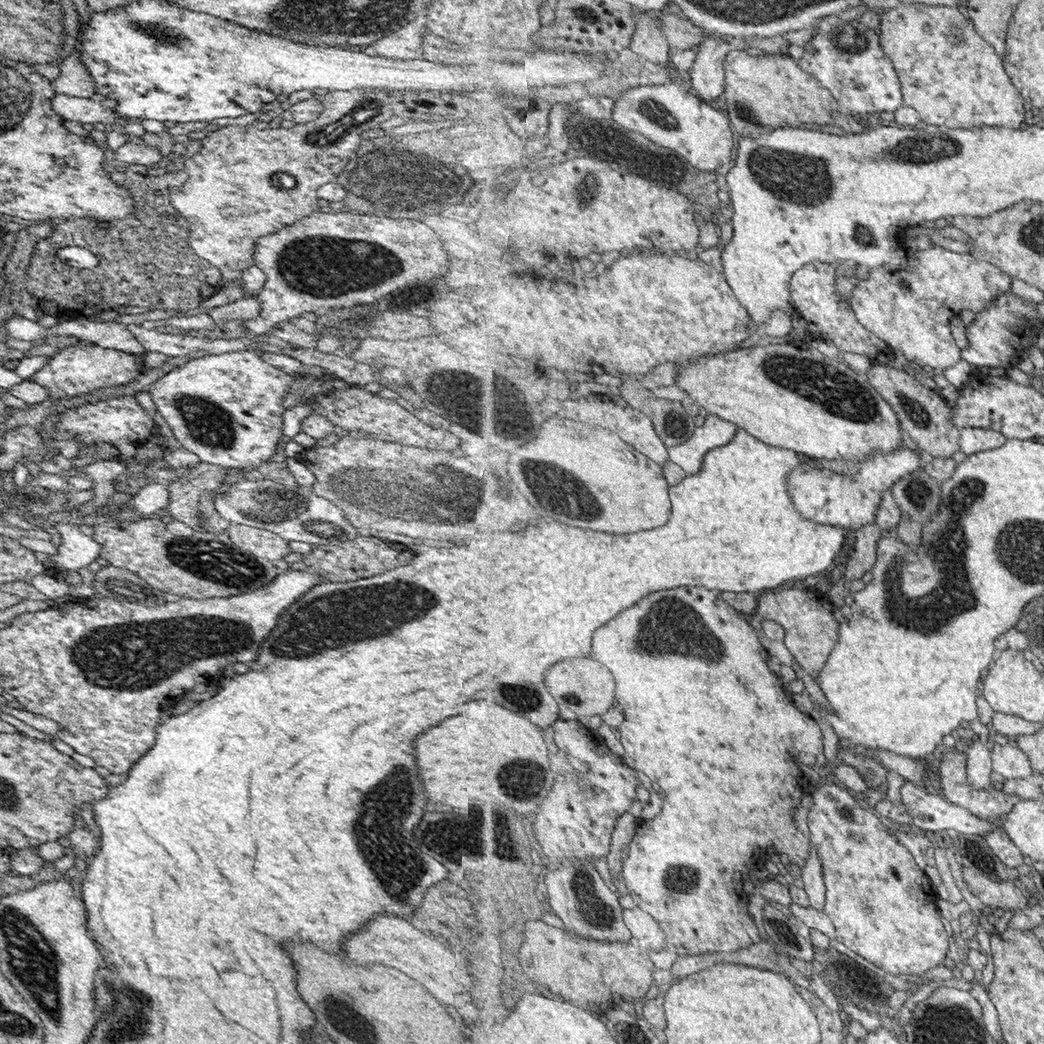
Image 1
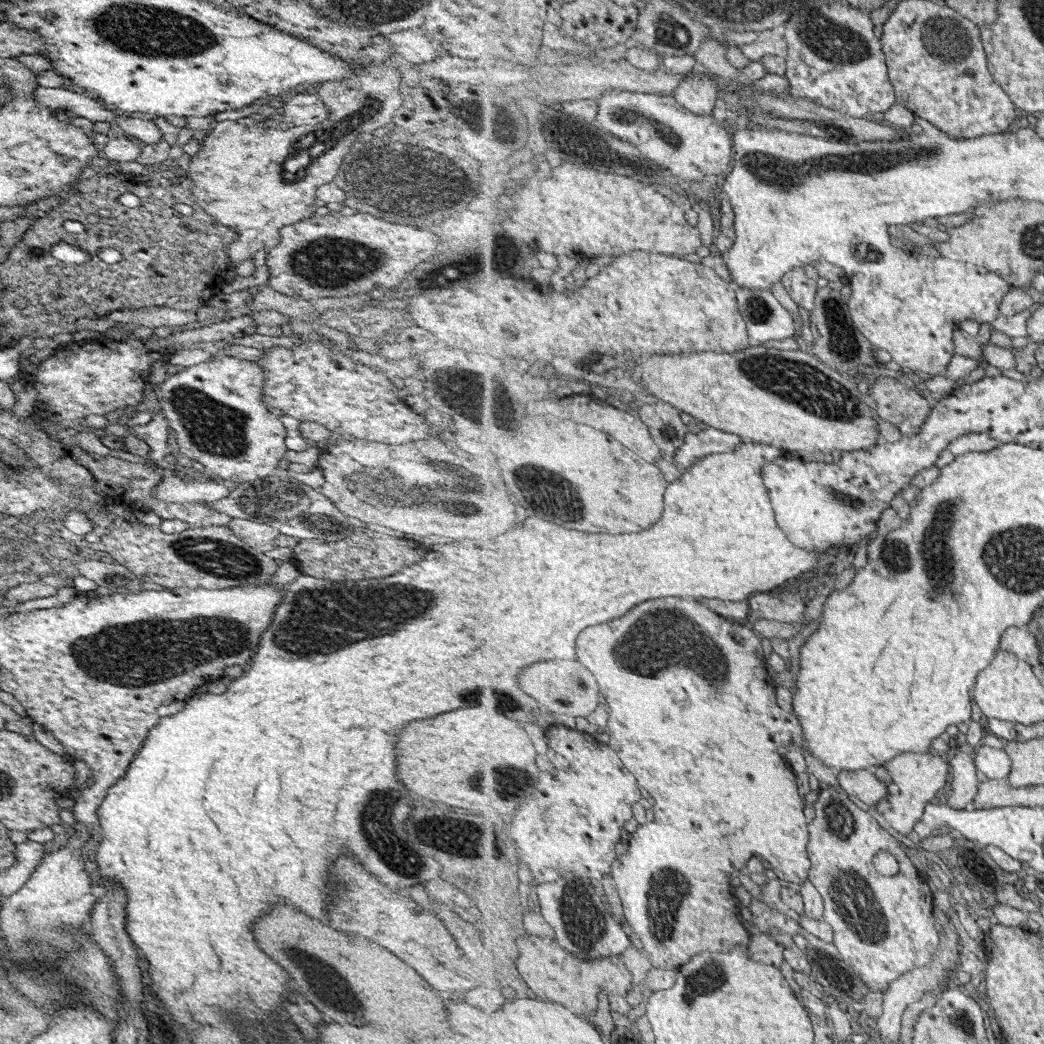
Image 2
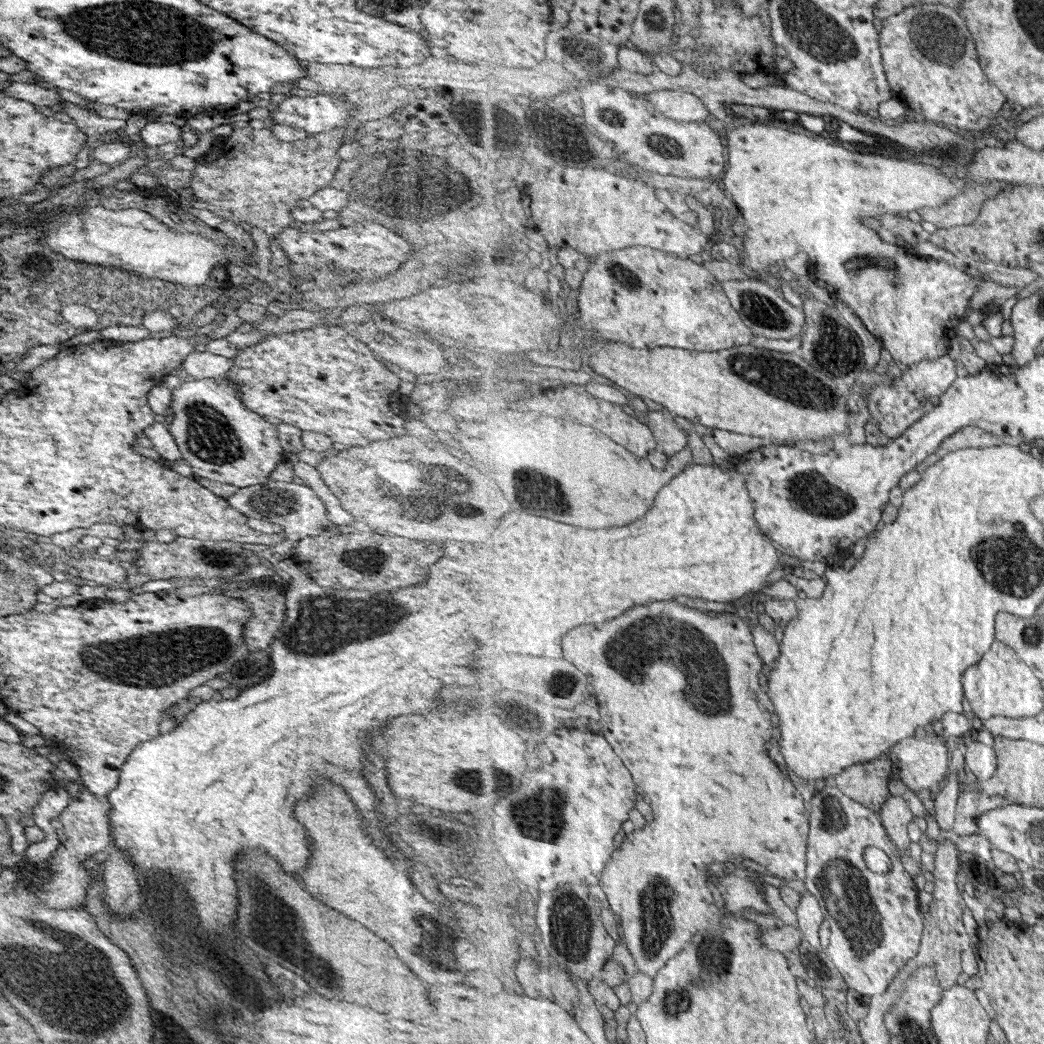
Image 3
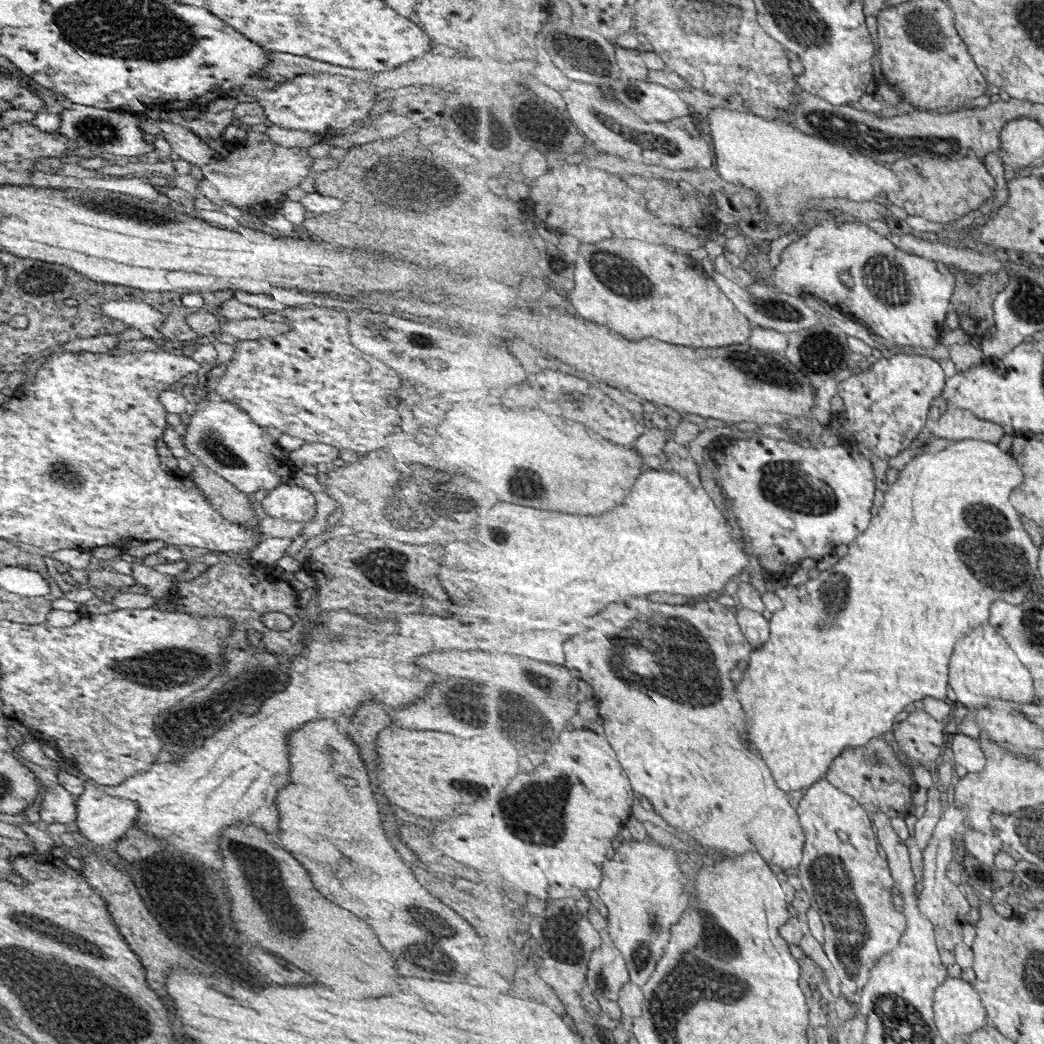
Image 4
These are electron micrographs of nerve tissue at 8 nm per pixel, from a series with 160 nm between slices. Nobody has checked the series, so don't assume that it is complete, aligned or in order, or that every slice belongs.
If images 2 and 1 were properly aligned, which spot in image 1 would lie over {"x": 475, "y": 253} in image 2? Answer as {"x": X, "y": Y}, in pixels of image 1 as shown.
{"x": 475, "y": 259}

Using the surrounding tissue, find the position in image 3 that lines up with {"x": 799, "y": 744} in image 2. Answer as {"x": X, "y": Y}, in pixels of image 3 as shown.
{"x": 799, "y": 744}

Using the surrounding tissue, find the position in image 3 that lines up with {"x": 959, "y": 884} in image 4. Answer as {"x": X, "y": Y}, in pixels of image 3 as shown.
{"x": 963, "y": 889}

